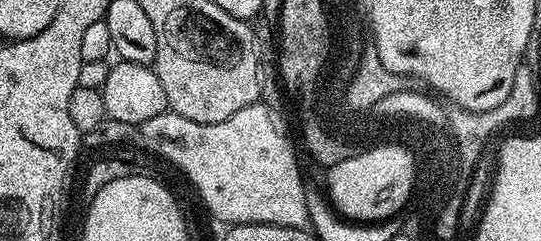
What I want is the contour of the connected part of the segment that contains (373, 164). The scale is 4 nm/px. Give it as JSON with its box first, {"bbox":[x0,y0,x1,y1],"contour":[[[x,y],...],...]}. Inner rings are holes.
{"bbox":[324,143,416,224],"contour":[[[385,143],[381,147],[368,149],[358,156],[340,161],[339,164],[328,167],[325,172],[326,183],[324,190],[328,202],[334,211],[344,220],[357,224],[366,224],[370,218],[386,215],[388,218],[397,216],[400,212],[399,203],[380,203],[378,193],[374,193],[374,185],[390,185],[390,177],[398,177],[400,169],[416,167],[416,156],[410,148],[399,146],[396,143]]]}

